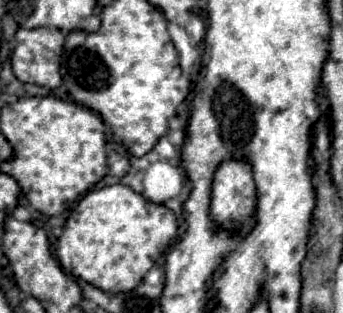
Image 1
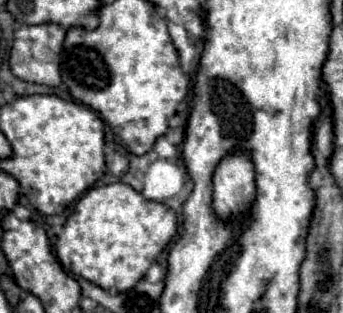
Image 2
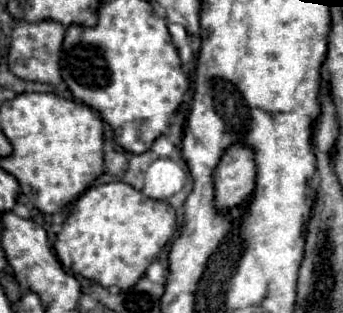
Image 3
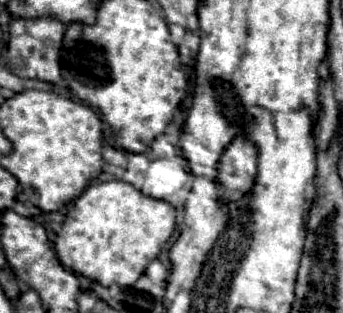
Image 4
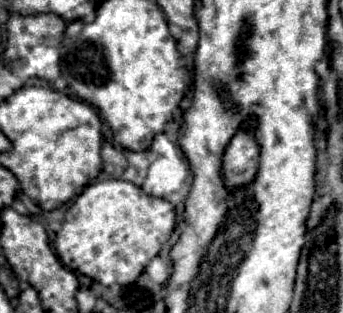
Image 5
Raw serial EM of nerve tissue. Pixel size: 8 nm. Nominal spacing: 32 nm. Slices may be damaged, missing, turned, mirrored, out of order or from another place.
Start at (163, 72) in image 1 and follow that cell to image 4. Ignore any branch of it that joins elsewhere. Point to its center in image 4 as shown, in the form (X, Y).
(126, 66)

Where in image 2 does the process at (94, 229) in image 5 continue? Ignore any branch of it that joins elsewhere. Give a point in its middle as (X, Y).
(112, 237)

